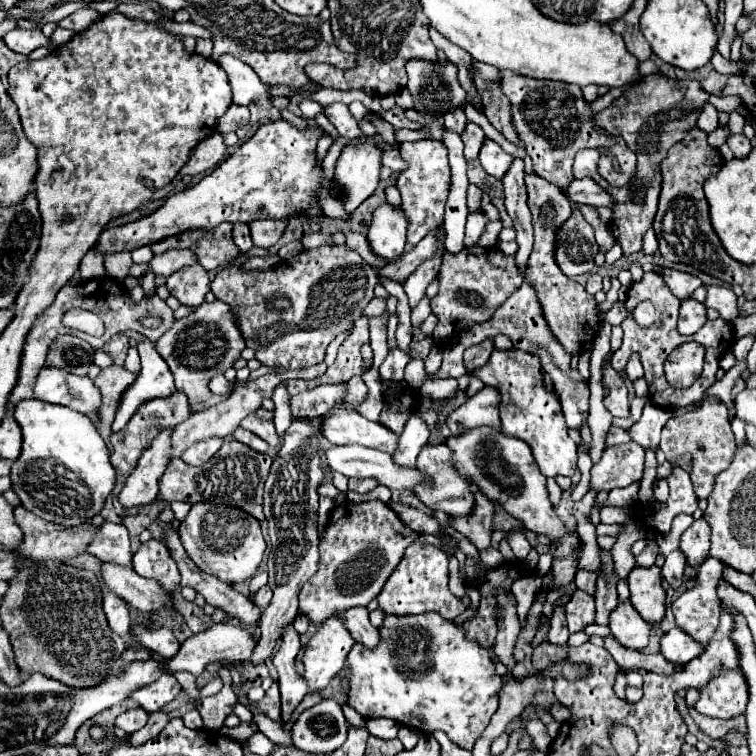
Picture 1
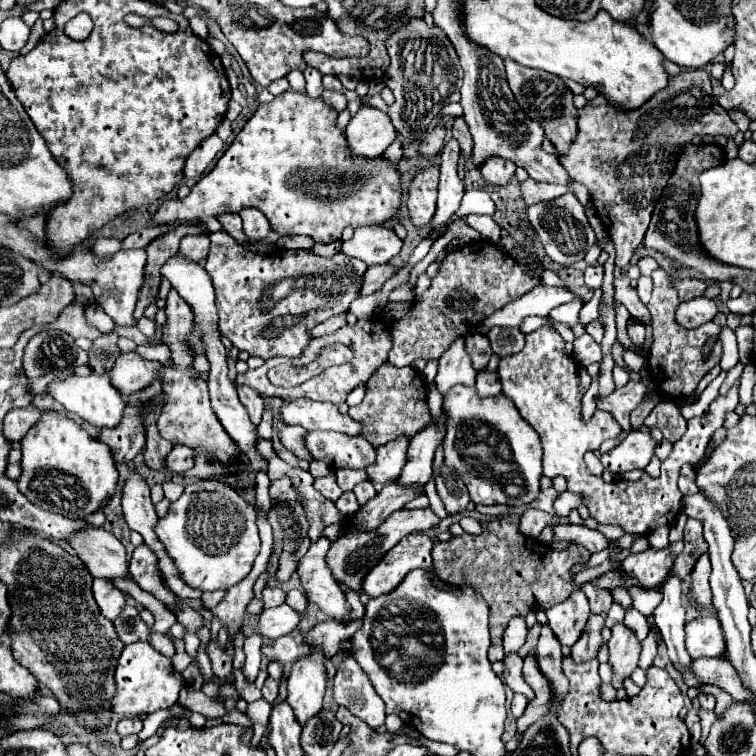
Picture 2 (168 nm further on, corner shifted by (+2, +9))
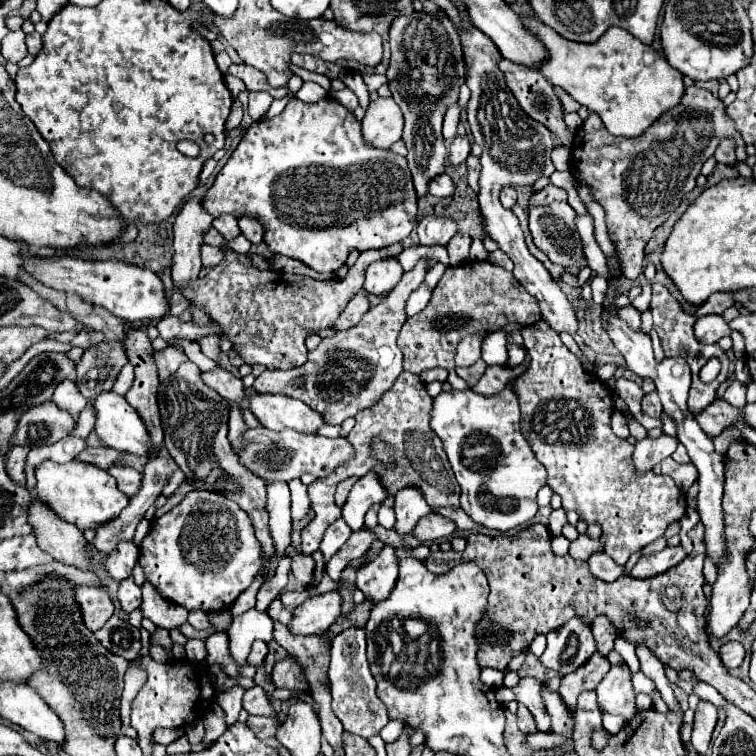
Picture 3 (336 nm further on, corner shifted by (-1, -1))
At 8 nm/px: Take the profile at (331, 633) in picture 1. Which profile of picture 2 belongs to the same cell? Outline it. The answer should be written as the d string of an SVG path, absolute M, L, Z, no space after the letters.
M312 648L292 666L288 676L288 702L294 708L300 724L322 710L326 682L326 656L322 656L318 648Z

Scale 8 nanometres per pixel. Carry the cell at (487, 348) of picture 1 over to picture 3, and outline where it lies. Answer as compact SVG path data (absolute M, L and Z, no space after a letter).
M479 360L479 362L475 362L473 366L469 366L469 368L457 368L455 372L457 372L459 378L463 378L465 382L469 382L469 384L473 386L473 384L479 382L481 374L485 372L485 368L487 368L487 364L485 364L483 360Z

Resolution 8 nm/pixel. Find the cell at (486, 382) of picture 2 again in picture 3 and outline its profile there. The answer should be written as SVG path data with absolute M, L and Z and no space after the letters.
M526 355L524 361L513 368L487 366L485 374L483 374L481 380L473 386L473 390L479 392L479 394L487 394L487 396L493 396L493 394L501 392L509 380L514 379L529 367L530 361L529 355Z

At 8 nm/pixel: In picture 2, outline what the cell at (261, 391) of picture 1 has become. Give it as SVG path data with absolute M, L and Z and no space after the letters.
M358 320L356 326L344 326L328 336L320 336L320 338L314 338L310 342L310 346L314 348L322 348L326 344L332 344L332 342L342 342L342 344L348 344L352 350L354 350L354 358L352 362L348 364L342 364L342 366L334 366L334 368L328 368L324 370L322 374L306 380L304 384L300 384L298 388L278 388L278 386L272 386L270 380L268 380L268 370L278 364L280 360L278 358L272 358L268 362L264 362L260 368L256 370L248 370L244 374L238 374L236 380L234 380L234 386L250 386L252 390L256 390L258 394L262 396L276 396L276 398L282 398L282 400L294 400L294 398L310 398L310 400L322 400L322 402L332 402L332 404L342 404L346 402L346 396L362 382L366 382L372 372L388 360L388 352L392 348L392 338L390 338L390 332L388 332L388 326L384 322L378 322L378 320Z

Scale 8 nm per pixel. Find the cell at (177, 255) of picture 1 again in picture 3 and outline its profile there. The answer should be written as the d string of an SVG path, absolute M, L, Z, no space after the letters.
M203 244L203 248L201 248L201 260L203 260L203 266L205 266L205 268L217 266L223 258L225 258L225 256L223 256L223 250L221 250L221 248Z

